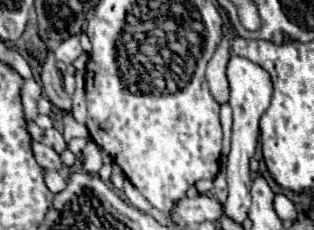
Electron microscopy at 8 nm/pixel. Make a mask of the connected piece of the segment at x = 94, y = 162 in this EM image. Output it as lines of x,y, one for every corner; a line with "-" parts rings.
88,140
88,144
84,146
82,154
84,154
84,158
82,158
82,168
84,168
86,172
98,172
100,166
103,166
102,152
100,152
100,148
98,148
92,140

